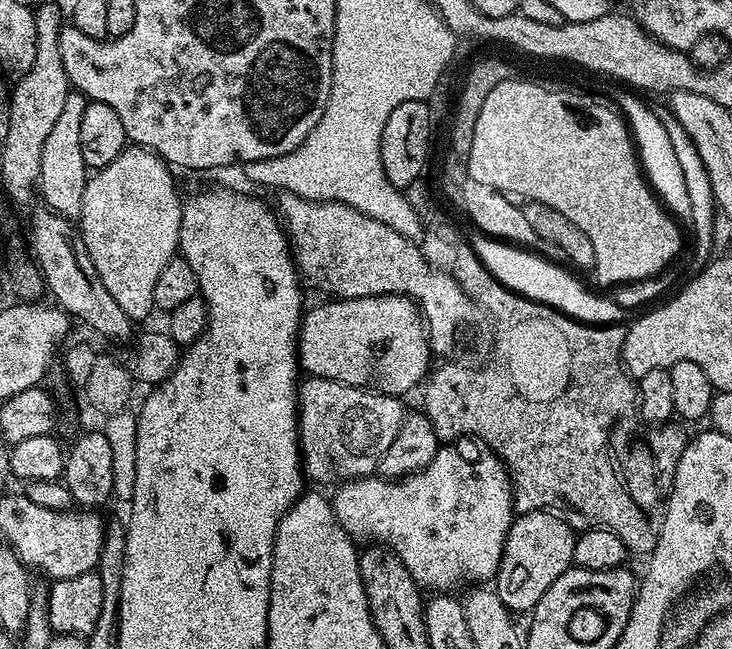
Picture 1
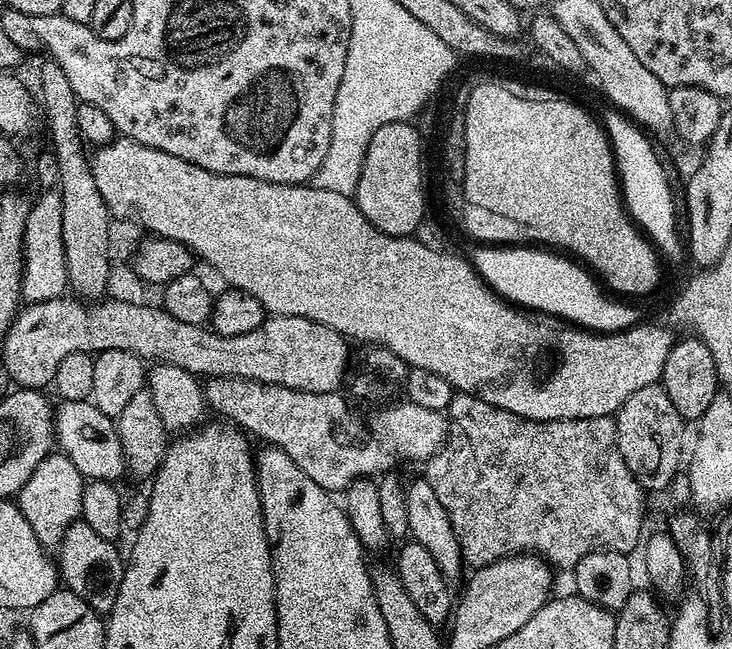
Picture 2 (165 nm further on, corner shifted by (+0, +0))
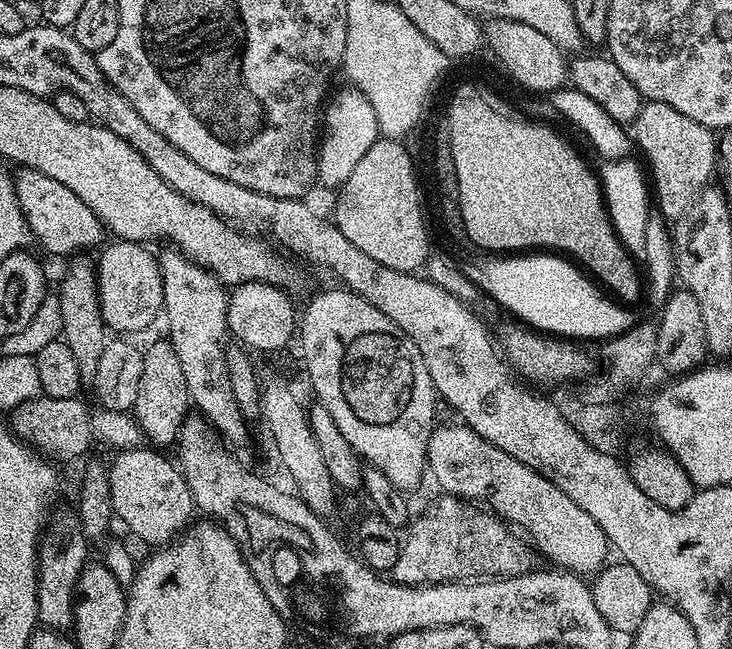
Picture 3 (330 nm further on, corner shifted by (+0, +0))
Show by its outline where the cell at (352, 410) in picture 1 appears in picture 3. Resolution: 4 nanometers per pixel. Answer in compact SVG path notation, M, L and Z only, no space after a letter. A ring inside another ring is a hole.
M441 423L433 427L432 436L428 440L426 468L430 476L436 479L436 484L440 487L439 491L450 496L461 497L468 502L480 502L476 500L496 496L496 501L490 505L491 511L509 525L517 529L525 528L529 536L527 539L531 541L539 555L541 552L552 563L549 565L566 572L575 572L581 578L587 577L587 572L589 574L599 572L609 559L608 552L610 553L610 545L602 526L598 526L598 522L594 522L594 518L590 518L590 514L586 514L582 506L566 498L566 494L562 494L562 490L558 490L558 486L554 486L554 482L547 480L541 472L535 472L530 466L518 462L518 458L506 454L506 450L486 442L486 438L474 434L474 430L467 424L455 423L444 425Z

